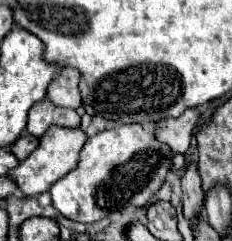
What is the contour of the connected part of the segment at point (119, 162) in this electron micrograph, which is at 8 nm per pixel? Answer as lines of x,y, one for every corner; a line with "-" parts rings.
124,124
114,130
102,130
86,140
80,150
76,170
60,178
52,188
52,206
76,222
96,222
112,210
126,206
146,206
164,182
170,170
170,148
160,144
154,134
140,124

